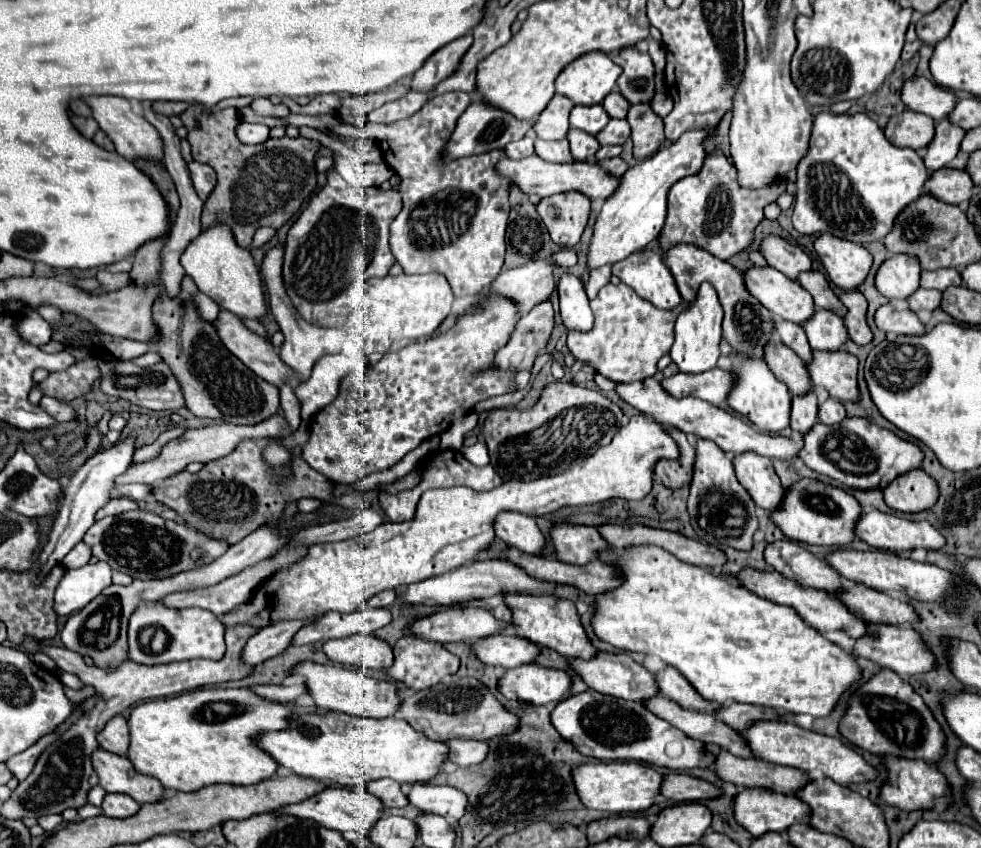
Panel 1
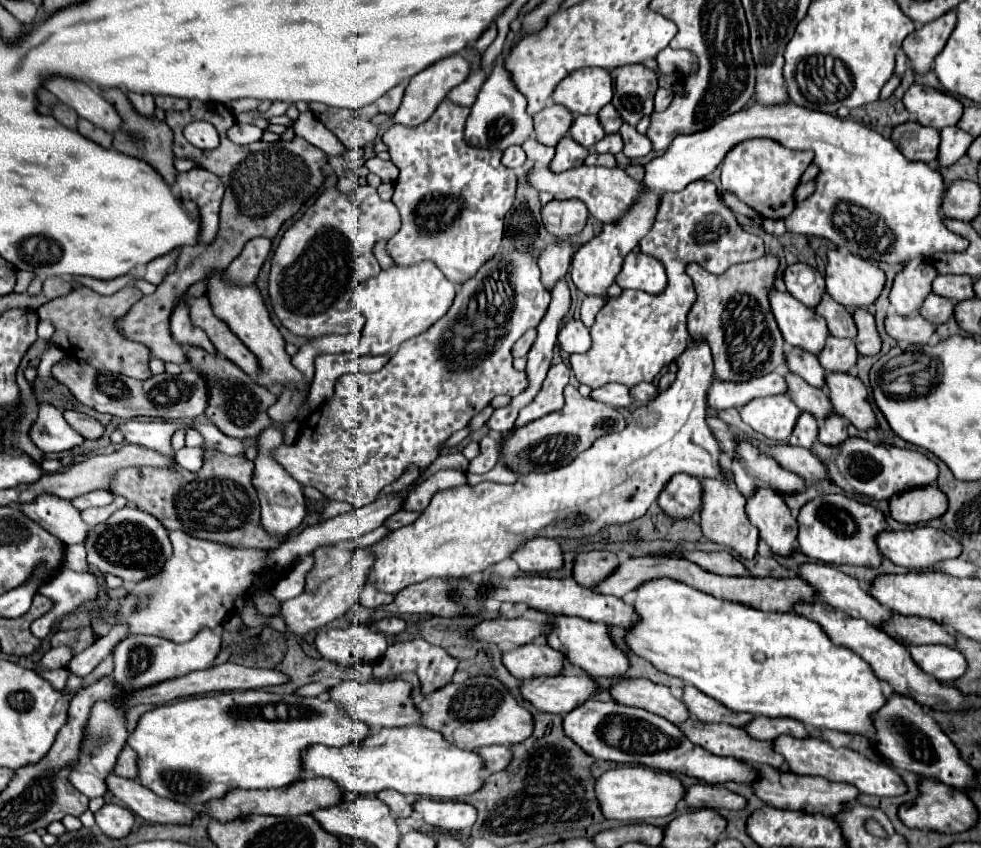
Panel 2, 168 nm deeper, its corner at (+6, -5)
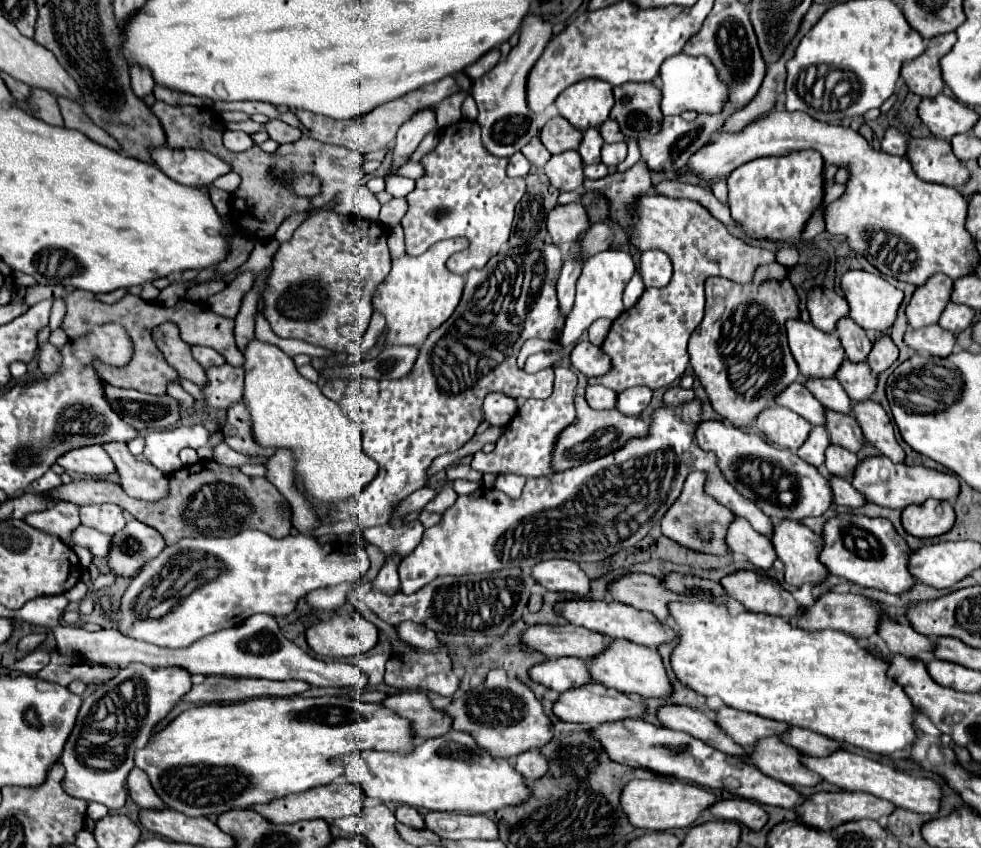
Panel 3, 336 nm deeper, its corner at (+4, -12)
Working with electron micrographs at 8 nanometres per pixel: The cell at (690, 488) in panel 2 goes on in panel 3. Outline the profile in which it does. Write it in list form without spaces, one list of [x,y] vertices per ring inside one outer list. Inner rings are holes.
[[[691,472],[687,476],[685,488],[683,488],[679,500],[667,510],[667,514],[661,520],[661,532],[667,538],[671,538],[673,542],[687,546],[689,550],[725,556],[725,554],[729,554],[725,534],[727,534],[727,526],[731,524],[731,518],[735,518],[735,514],[731,510],[727,510],[725,506],[721,506],[715,498],[711,498],[703,490],[705,480],[707,480],[707,474],[703,474],[703,472]]]

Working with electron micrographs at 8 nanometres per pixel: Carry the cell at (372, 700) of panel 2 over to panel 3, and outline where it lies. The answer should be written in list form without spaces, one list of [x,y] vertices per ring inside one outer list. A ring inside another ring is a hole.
[[[401,692],[389,696],[383,706],[395,710],[399,716],[413,722],[417,742],[443,736],[451,730],[451,716],[433,708],[431,700],[423,692]]]

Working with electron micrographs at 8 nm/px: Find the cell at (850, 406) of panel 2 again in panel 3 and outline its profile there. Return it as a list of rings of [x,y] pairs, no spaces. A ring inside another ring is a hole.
[[[873,400],[859,402],[853,406],[853,414],[869,444],[873,444],[883,456],[891,458],[895,464],[905,462],[905,450],[899,446],[891,418],[881,404]]]

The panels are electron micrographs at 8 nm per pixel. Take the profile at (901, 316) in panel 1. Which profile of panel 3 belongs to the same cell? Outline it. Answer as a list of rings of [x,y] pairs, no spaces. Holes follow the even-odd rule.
[[[935,324],[935,326],[921,328],[921,330],[909,330],[905,334],[905,342],[907,342],[907,346],[911,346],[917,352],[945,358],[953,352],[955,334],[951,334],[945,328]]]

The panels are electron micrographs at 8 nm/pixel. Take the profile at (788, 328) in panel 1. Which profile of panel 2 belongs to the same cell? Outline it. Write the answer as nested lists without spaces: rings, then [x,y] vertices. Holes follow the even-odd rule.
[[[797,347],[789,349],[789,353],[785,353],[785,363],[787,363],[789,371],[803,377],[809,385],[813,385],[813,387],[825,385],[825,371],[819,365],[817,357],[809,355],[809,351],[797,351]]]

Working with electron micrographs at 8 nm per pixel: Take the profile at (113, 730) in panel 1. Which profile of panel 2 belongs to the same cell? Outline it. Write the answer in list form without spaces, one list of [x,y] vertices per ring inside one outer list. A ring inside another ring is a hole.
[[[125,745],[121,755],[117,757],[117,763],[115,763],[115,769],[113,769],[117,775],[121,777],[129,777],[129,779],[137,779],[137,755],[135,751]]]

